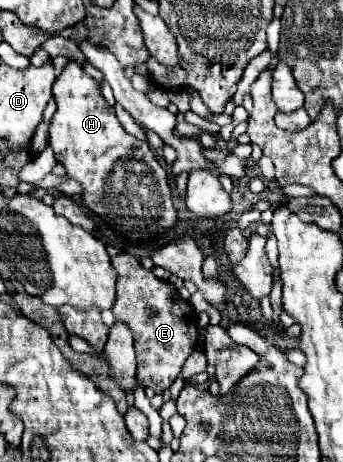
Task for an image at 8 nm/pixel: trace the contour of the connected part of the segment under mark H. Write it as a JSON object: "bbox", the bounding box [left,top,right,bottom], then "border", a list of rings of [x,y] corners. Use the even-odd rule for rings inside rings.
{"bbox":[50,60,176,242],"border":[[[70,60],[62,74],[56,78],[52,86],[52,94],[56,100],[56,112],[50,120],[50,148],[54,150],[54,156],[60,164],[66,166],[68,178],[74,178],[82,184],[82,202],[86,208],[90,208],[96,216],[100,216],[108,226],[114,226],[122,234],[122,238],[130,242],[138,240],[152,240],[156,234],[172,228],[176,224],[176,208],[172,204],[172,194],[168,186],[166,170],[156,162],[150,146],[128,134],[122,124],[118,122],[114,108],[104,100],[100,92],[100,84],[88,76],[78,62]],[[134,208],[138,212],[140,224],[134,226]]]}

